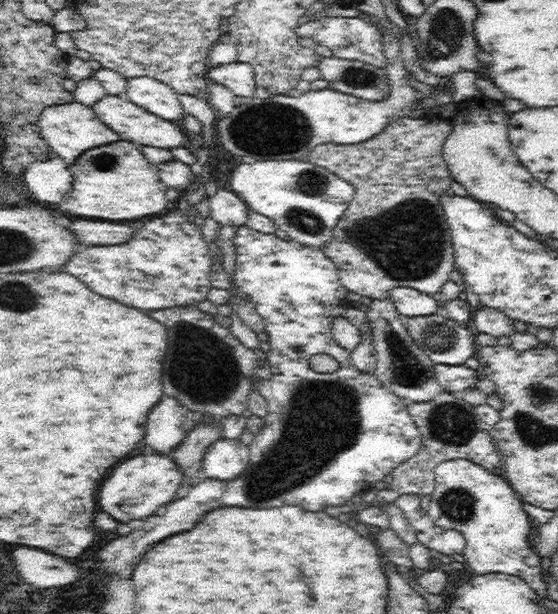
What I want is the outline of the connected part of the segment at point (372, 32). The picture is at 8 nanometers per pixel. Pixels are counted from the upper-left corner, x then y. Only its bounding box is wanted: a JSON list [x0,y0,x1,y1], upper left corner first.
[296,17,386,67]

